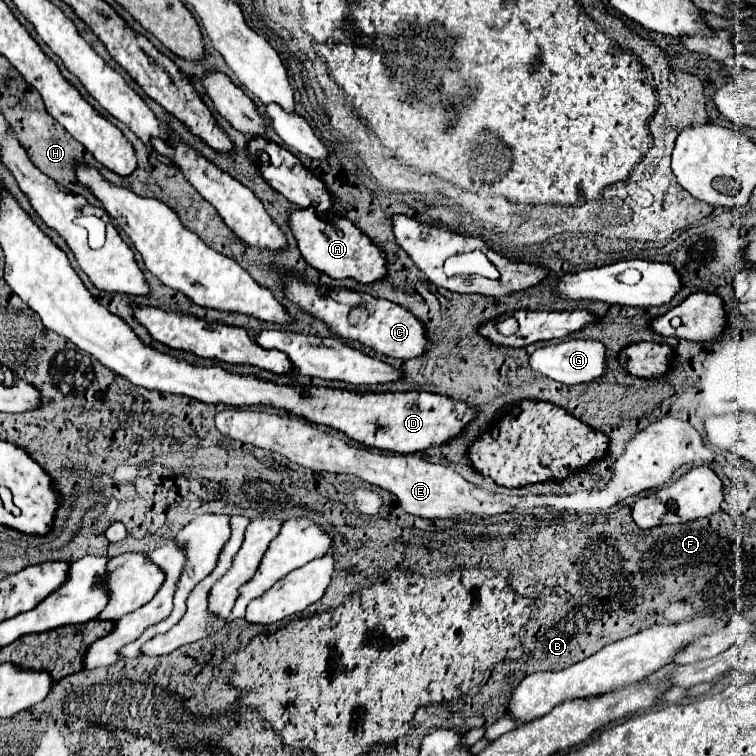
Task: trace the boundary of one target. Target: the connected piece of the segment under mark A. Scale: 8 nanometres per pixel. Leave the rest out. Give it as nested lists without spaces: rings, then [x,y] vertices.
[[[295,208],[289,212],[287,224],[299,244],[301,256],[331,278],[355,278],[357,282],[369,284],[385,276],[387,260],[383,252],[379,252],[375,244],[371,244],[371,240],[349,220],[333,212],[327,212],[327,216],[319,216],[315,208]]]

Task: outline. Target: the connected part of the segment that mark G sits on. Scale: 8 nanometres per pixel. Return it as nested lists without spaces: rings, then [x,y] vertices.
[[[565,340],[553,346],[539,348],[531,354],[529,364],[535,372],[561,384],[581,384],[597,380],[605,374],[605,346],[595,340]]]

